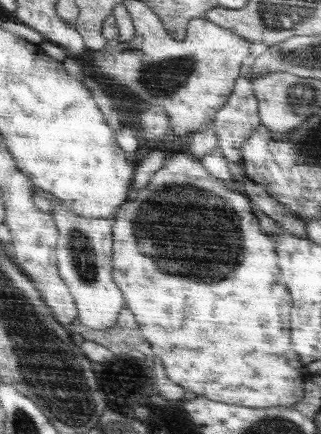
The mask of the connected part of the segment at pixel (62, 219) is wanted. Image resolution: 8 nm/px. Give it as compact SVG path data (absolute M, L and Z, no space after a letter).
M58 203L53 205L53 215L61 233L57 247L59 269L75 296L80 313L78 321L98 331L112 329L120 309L124 307L122 293L112 281L114 273L110 259L114 249L113 220L82 217Z

